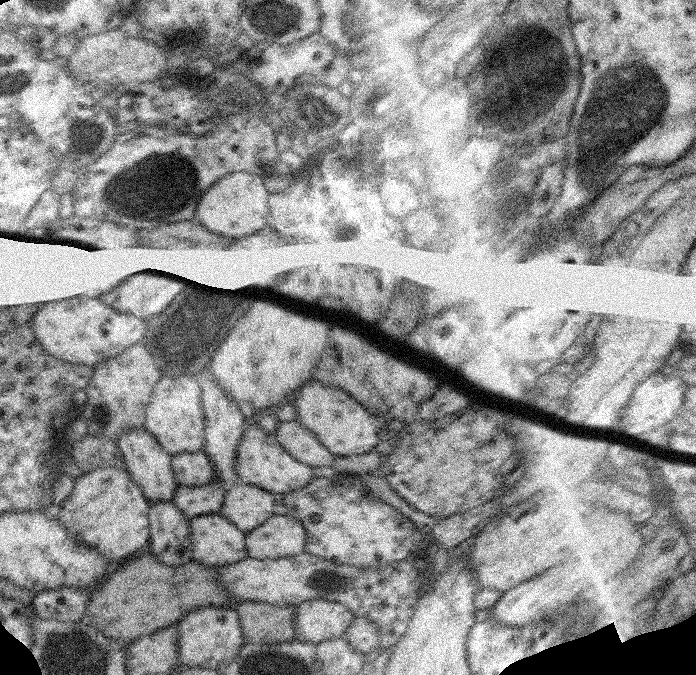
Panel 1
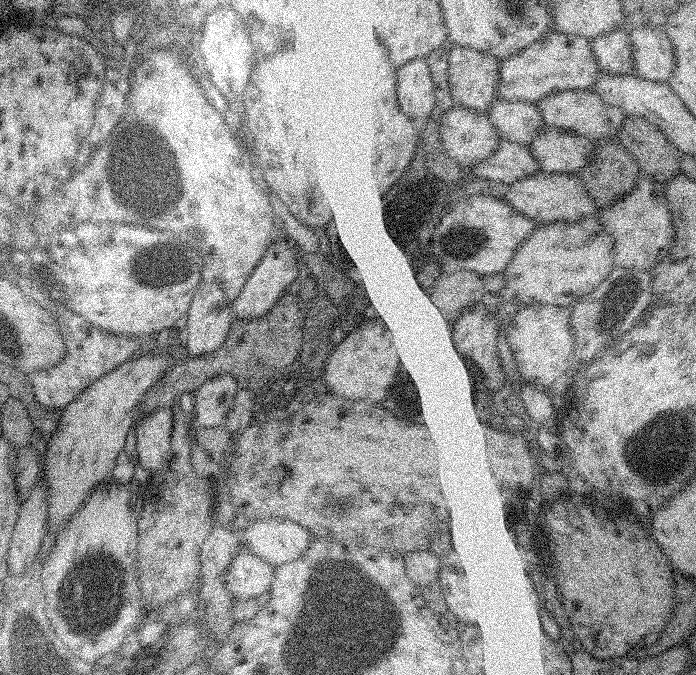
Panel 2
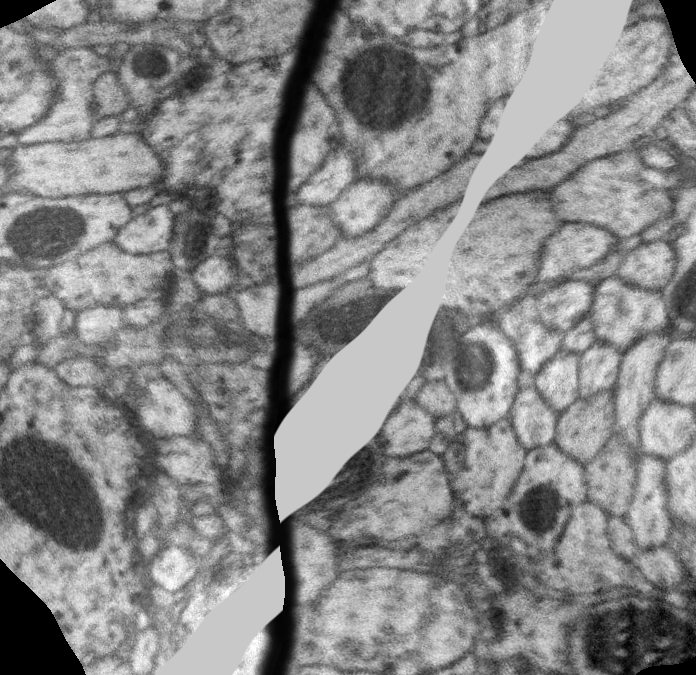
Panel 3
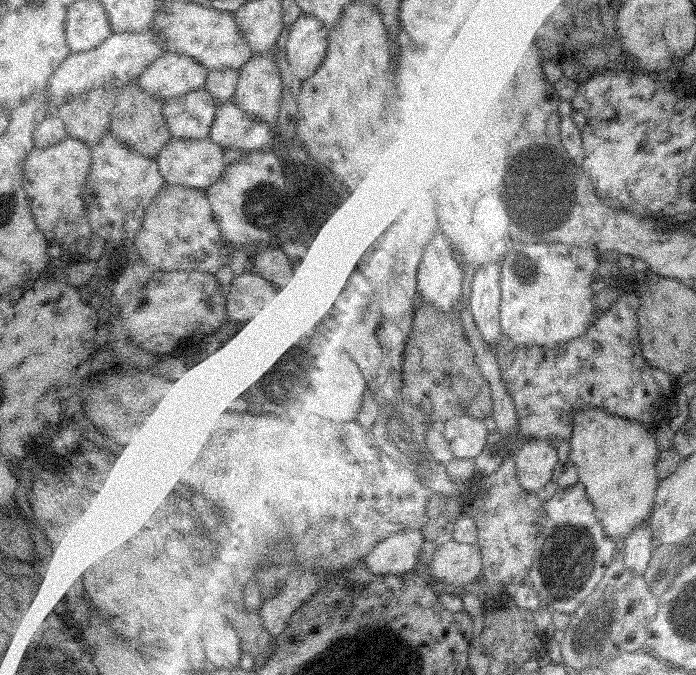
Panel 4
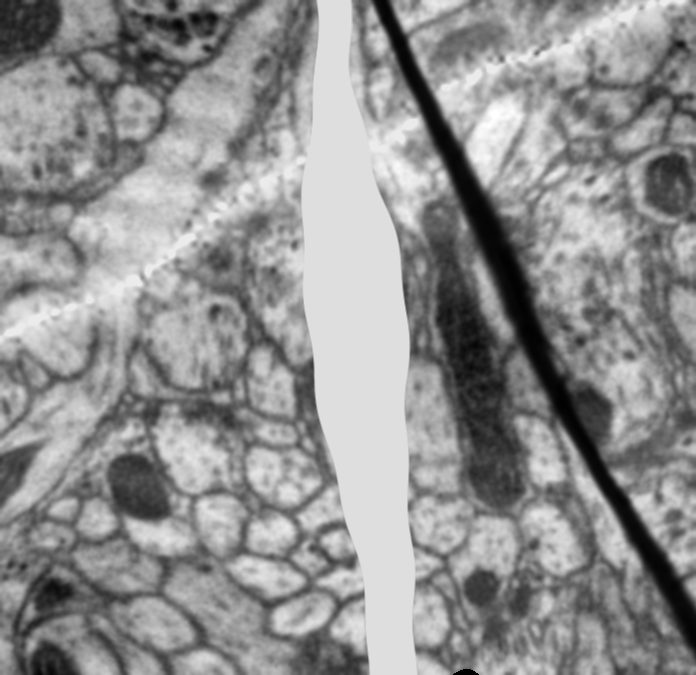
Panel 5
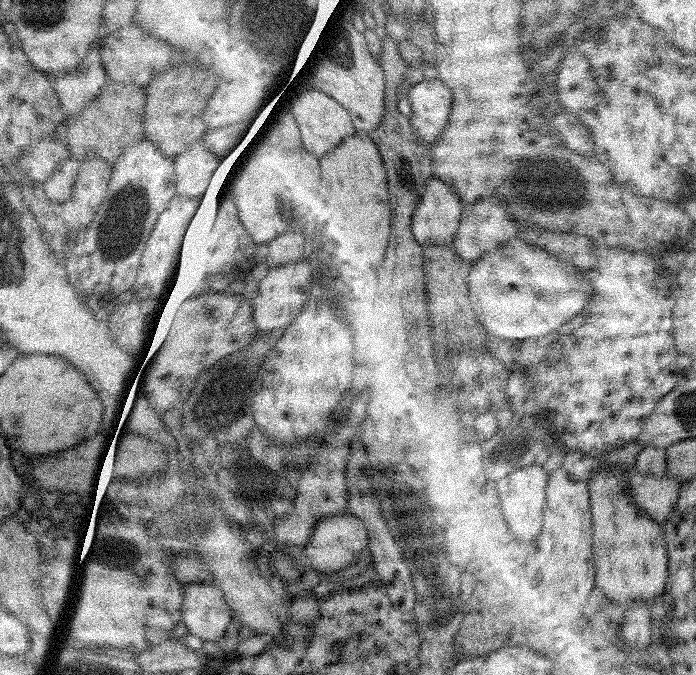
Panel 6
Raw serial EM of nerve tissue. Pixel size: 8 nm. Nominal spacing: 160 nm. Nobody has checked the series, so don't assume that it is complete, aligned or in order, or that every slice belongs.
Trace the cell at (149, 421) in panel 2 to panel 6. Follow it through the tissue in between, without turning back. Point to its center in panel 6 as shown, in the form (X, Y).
(522, 493)

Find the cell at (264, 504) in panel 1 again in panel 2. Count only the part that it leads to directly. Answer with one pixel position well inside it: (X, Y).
(560, 153)

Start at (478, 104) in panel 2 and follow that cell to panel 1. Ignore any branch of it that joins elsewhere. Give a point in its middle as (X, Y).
(111, 511)

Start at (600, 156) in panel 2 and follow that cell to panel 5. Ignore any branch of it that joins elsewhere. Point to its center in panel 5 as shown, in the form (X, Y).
(200, 591)

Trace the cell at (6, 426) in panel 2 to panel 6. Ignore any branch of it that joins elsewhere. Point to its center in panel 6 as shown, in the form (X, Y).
(685, 459)

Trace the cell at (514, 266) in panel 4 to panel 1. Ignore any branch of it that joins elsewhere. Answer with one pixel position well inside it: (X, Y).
(235, 207)

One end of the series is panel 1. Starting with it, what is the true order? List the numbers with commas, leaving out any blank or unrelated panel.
1, 5, 6, 3, 4, 2

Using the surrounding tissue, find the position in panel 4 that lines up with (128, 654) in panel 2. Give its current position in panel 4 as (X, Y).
(536, 615)

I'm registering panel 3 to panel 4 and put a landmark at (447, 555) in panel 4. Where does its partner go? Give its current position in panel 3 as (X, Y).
(113, 347)

